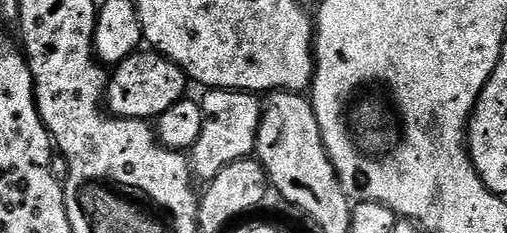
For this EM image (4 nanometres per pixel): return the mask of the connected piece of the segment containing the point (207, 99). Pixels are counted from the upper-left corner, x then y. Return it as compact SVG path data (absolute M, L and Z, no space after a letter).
M211 88L201 96L204 126L201 137L190 150L191 170L200 181L214 179L222 168L240 159L249 158L257 148L259 122L263 104L253 92Z

